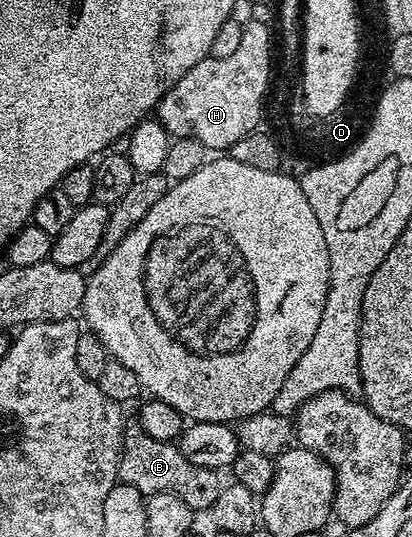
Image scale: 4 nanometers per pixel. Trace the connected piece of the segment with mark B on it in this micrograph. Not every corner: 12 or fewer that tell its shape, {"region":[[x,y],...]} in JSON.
{"region":[[139,441],[120,482],[146,497],[175,493],[195,513],[212,509],[223,479],[191,465],[176,442]]}

